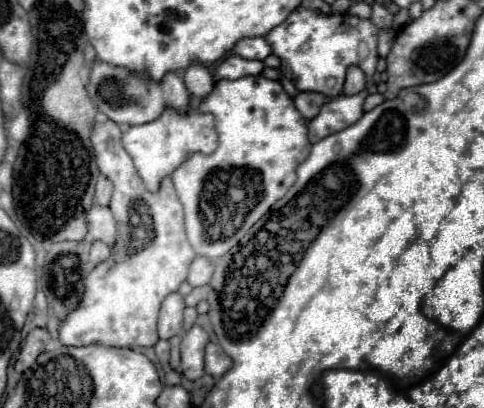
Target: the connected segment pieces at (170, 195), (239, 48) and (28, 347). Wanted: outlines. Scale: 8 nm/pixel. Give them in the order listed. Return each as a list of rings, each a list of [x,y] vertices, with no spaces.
[[[115,121],[105,123],[93,123],[91,127],[91,143],[95,149],[95,159],[99,171],[113,183],[113,195],[109,209],[117,221],[117,241],[111,249],[111,257],[103,263],[99,263],[91,275],[85,279],[85,295],[79,303],[79,307],[61,323],[59,329],[59,341],[63,345],[105,345],[105,347],[151,347],[159,341],[157,337],[157,317],[161,303],[167,295],[175,293],[179,285],[187,279],[187,269],[191,261],[195,259],[195,253],[187,241],[185,235],[185,223],[183,223],[183,205],[179,203],[175,195],[173,181],[165,177],[161,181],[159,191],[151,193],[145,189],[143,181],[139,179],[139,173],[133,167],[131,157],[121,145],[123,127]]]
[[[251,37],[251,39],[241,39],[235,45],[235,53],[241,55],[243,59],[265,59],[267,55],[273,53],[269,41],[265,37]]]
[[[33,329],[23,347],[21,347],[21,353],[17,357],[17,363],[15,363],[15,371],[23,373],[27,367],[31,367],[31,363],[35,363],[35,359],[39,357],[39,353],[45,351],[45,345],[49,343],[49,333],[47,329]]]

